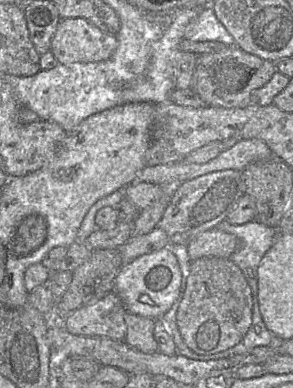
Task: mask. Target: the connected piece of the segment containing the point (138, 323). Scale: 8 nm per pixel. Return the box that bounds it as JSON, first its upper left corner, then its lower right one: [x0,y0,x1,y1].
[124,312,158,353]

